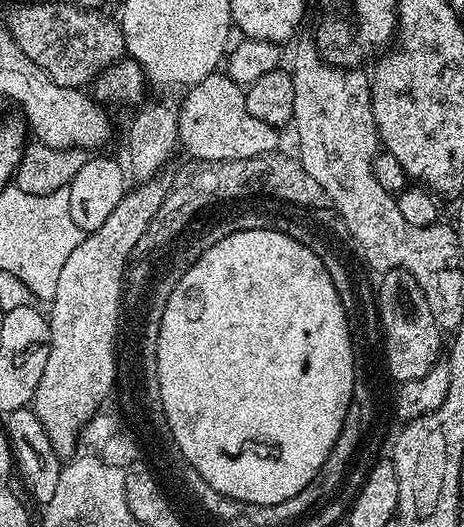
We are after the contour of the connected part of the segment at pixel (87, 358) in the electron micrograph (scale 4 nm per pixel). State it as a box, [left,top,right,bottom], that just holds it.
[33,176,169,460]

